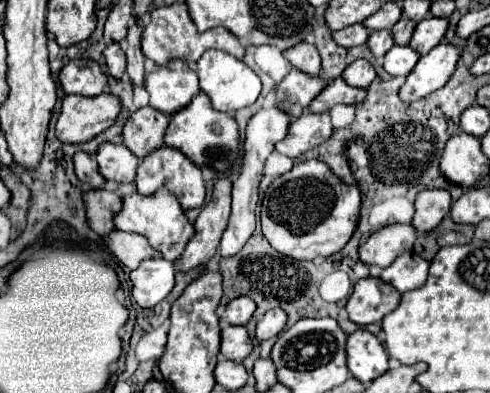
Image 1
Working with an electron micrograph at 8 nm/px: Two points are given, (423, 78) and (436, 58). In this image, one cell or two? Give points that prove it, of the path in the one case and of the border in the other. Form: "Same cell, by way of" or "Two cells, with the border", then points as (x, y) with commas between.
Same cell, by way of (432, 68)

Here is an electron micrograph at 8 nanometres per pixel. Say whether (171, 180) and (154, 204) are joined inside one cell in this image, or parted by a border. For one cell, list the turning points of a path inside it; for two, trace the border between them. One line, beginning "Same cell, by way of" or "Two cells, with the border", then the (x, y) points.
Two cells, with the border (137, 192), (141, 195), (149, 196), (154, 195), (159, 189), (165, 188), (177, 198), (177, 201), (179, 201), (181, 207), (186, 212)

